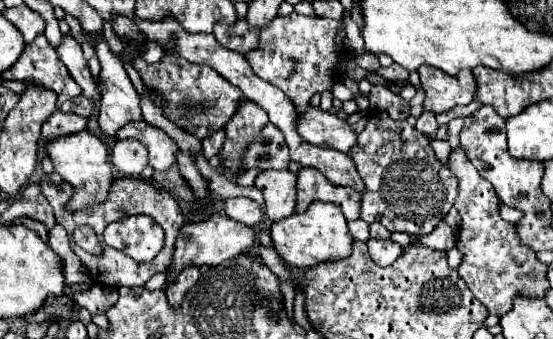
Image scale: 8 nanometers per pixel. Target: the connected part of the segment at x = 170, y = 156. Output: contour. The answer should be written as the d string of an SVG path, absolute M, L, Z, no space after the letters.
M132 121L124 125L122 129L118 129L116 137L118 139L134 137L140 143L144 143L150 155L150 167L156 171L168 171L176 163L178 145L166 133L148 125L146 121Z

